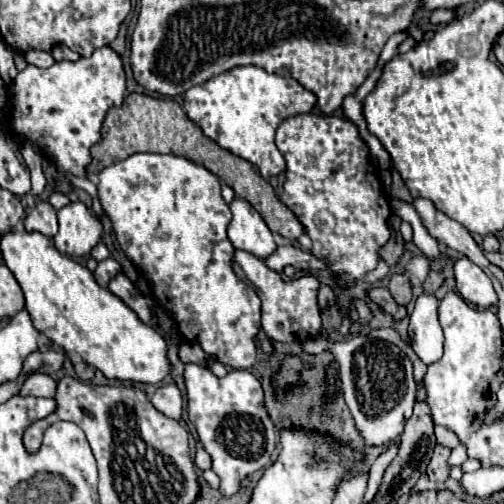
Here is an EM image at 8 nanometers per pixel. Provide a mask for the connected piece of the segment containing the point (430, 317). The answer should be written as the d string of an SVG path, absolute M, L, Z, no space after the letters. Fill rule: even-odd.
M426 291L416 299L416 307L410 315L408 335L412 339L412 349L428 365L440 359L444 333L438 323L438 299Z

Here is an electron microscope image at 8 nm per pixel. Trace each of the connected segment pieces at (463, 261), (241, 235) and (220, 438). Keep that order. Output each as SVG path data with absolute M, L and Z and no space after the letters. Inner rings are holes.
M460 257L454 263L454 279L460 295L478 307L494 307L496 305L496 291L488 275L474 265L468 257Z
M236 197L230 205L232 221L228 225L228 239L236 249L248 251L260 259L266 259L276 249L272 231L260 217L260 213L244 199Z
M186 363L188 417L196 427L198 439L212 457L212 471L220 477L220 493L232 497L240 491L244 477L272 463L278 447L278 431L264 405L260 381L246 369L234 369L226 377L216 377L210 367Z

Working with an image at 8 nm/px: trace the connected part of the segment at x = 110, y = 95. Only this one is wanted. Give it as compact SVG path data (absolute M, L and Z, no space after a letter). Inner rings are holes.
M96 49L90 57L78 61L60 61L48 69L26 65L24 71L16 75L10 85L10 129L20 139L20 143L30 143L42 157L50 159L60 175L72 173L76 177L86 177L86 167L92 163L90 147L100 143L102 123L110 107L116 107L126 97L126 73L122 59L110 49Z

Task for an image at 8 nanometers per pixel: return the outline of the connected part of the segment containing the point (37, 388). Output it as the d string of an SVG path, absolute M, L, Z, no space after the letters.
M30 375L24 385L22 385L22 391L20 395L26 397L26 395L34 395L34 397L54 397L56 393L56 381L50 377L50 375Z

